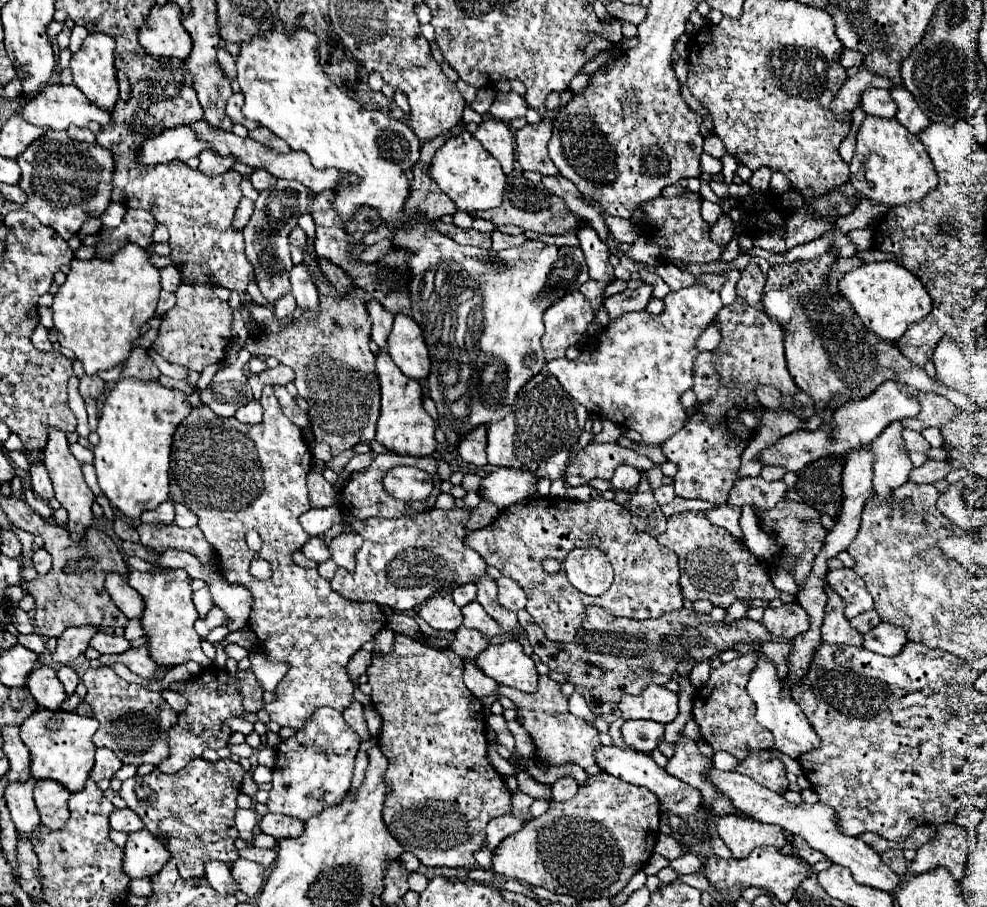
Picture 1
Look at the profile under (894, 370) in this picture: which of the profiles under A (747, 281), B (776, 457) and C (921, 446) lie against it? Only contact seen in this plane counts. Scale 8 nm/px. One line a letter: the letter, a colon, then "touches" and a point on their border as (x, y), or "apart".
A: touches (763, 288)
B: touches (873, 391)
C: apart

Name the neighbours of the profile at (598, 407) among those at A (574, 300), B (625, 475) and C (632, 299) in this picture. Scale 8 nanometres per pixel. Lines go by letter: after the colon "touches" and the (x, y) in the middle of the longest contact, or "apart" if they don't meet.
A: touches (555, 359)
B: apart
C: touches (628, 313)

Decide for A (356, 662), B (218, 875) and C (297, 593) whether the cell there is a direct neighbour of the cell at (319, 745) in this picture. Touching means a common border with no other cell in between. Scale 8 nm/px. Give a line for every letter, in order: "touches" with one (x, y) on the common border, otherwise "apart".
A: apart
B: apart
C: touches (315, 711)

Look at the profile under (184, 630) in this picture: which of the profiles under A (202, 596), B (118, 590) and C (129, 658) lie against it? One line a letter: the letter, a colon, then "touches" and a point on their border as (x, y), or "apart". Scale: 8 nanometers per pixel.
A: touches (195, 605)
B: touches (139, 594)
C: touches (154, 660)

